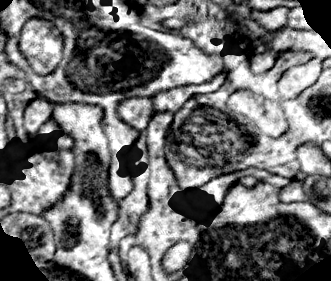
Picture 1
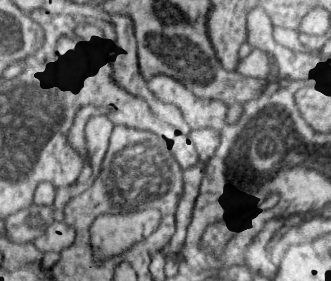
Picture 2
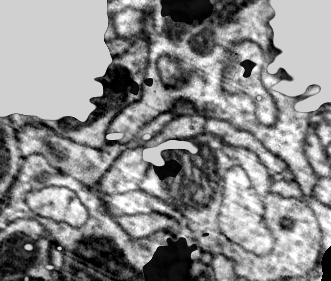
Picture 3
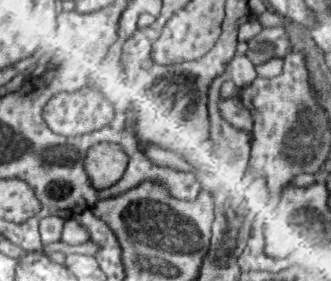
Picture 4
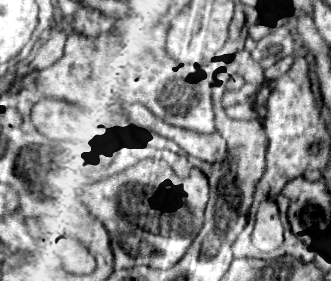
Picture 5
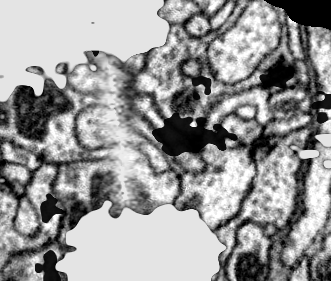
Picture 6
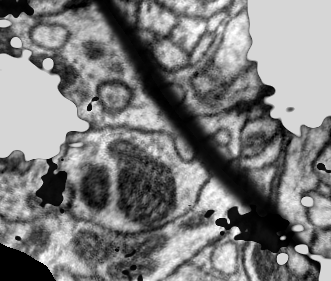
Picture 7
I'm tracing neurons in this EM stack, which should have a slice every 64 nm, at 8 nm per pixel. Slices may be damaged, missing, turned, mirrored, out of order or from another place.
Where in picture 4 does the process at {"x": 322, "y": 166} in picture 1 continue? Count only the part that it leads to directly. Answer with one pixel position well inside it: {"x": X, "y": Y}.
{"x": 249, "y": 31}

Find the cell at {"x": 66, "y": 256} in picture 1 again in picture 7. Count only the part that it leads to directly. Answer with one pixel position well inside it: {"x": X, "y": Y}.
{"x": 136, "y": 176}

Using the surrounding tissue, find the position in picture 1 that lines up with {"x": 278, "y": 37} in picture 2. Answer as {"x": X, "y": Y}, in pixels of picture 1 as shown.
{"x": 13, "y": 127}

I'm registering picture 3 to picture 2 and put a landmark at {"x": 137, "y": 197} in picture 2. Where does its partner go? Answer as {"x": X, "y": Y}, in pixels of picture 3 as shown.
{"x": 210, "y": 185}

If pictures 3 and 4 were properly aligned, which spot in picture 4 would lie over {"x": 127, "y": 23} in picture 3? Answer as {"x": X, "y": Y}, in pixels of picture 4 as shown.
{"x": 82, "y": 231}

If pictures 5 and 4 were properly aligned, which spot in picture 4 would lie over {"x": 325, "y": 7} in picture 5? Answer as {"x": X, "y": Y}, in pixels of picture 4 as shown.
{"x": 314, "y": 8}

